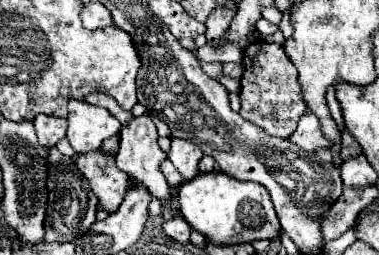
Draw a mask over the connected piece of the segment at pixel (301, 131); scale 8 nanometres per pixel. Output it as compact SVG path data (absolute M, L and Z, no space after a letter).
M306 112L306 114L300 118L296 132L290 136L290 142L294 142L300 150L306 150L308 154L312 154L312 152L314 152L316 148L320 148L320 146L326 146L326 148L332 146L332 144L324 138L324 134L322 134L322 130L320 130L318 118L316 118L314 114L310 114L310 112Z

